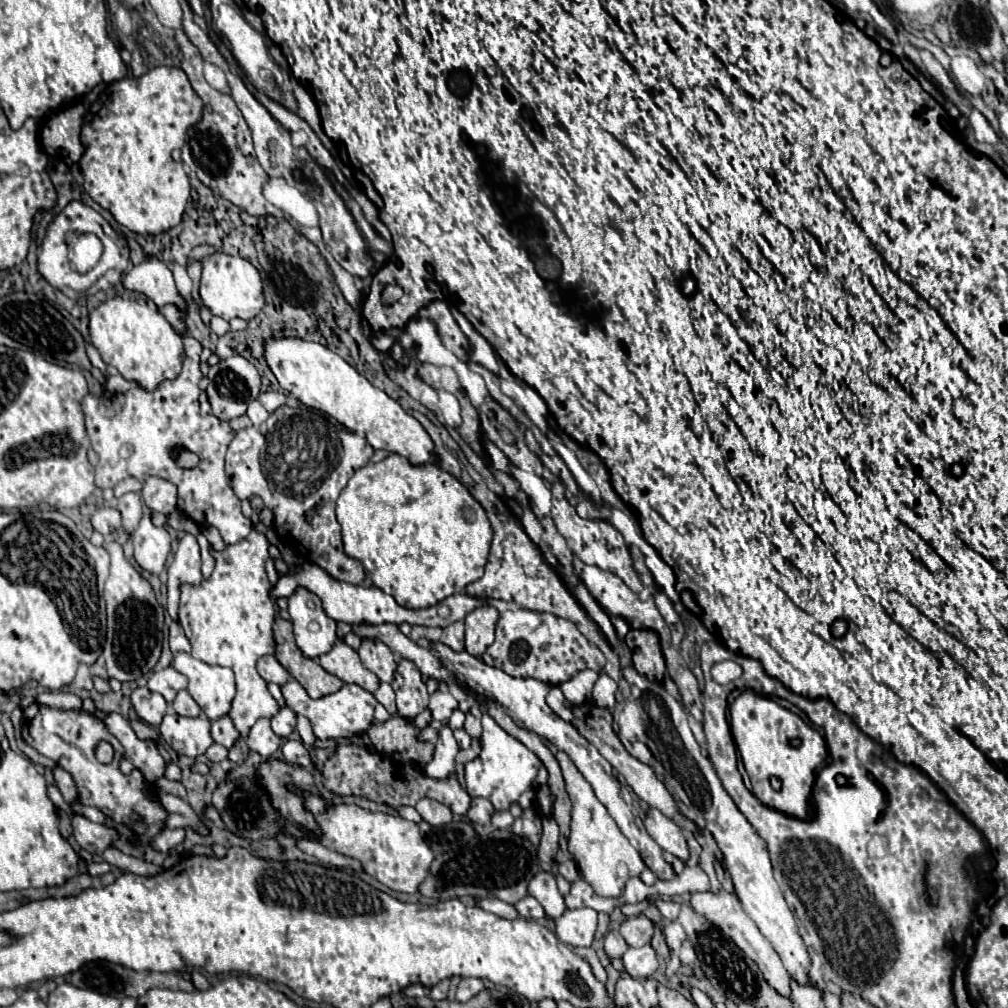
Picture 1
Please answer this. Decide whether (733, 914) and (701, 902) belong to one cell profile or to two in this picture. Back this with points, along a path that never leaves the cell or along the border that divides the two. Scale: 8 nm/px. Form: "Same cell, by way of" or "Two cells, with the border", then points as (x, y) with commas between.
Same cell, by way of (717, 913)

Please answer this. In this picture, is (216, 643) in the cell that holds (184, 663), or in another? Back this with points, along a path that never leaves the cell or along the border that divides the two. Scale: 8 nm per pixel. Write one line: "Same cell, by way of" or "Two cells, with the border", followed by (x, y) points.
Two cells, with the border (191, 654), (195, 659), (200, 659), (209, 665), (228, 667), (233, 670), (236, 695), (231, 703), (228, 715)

